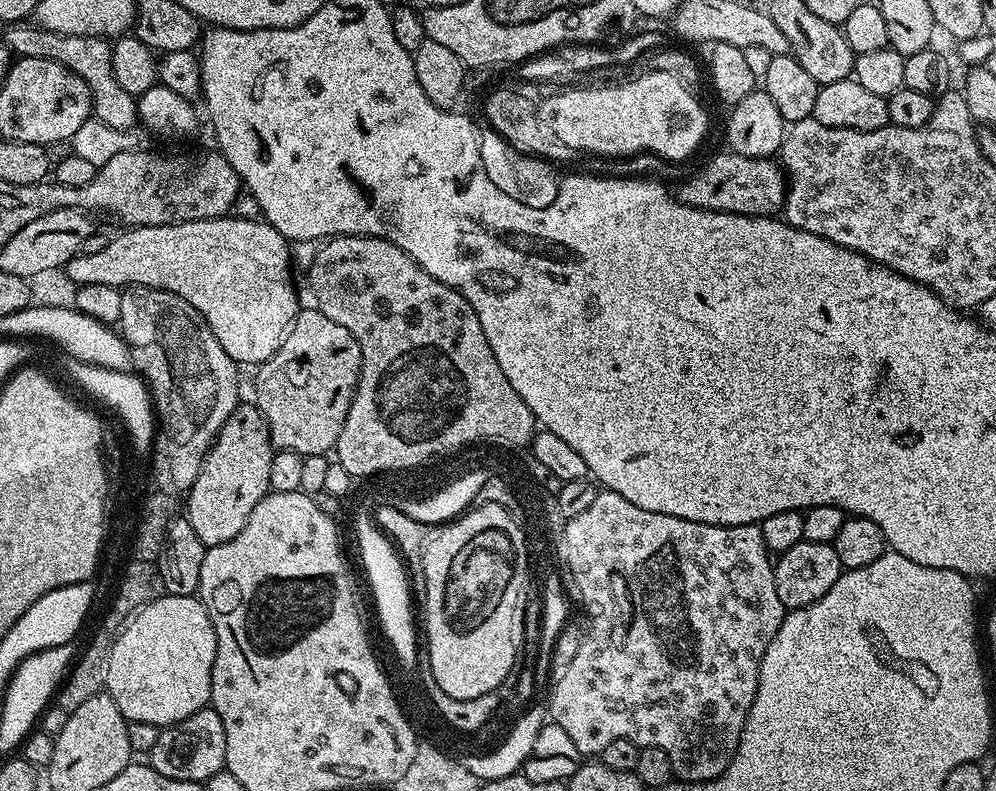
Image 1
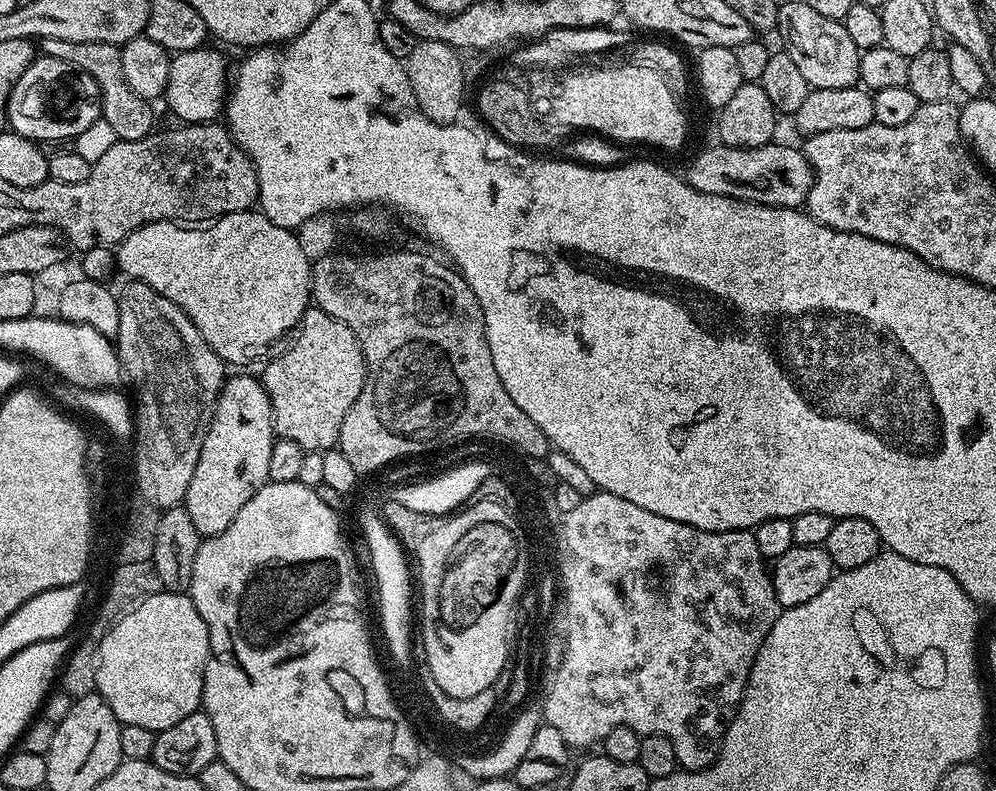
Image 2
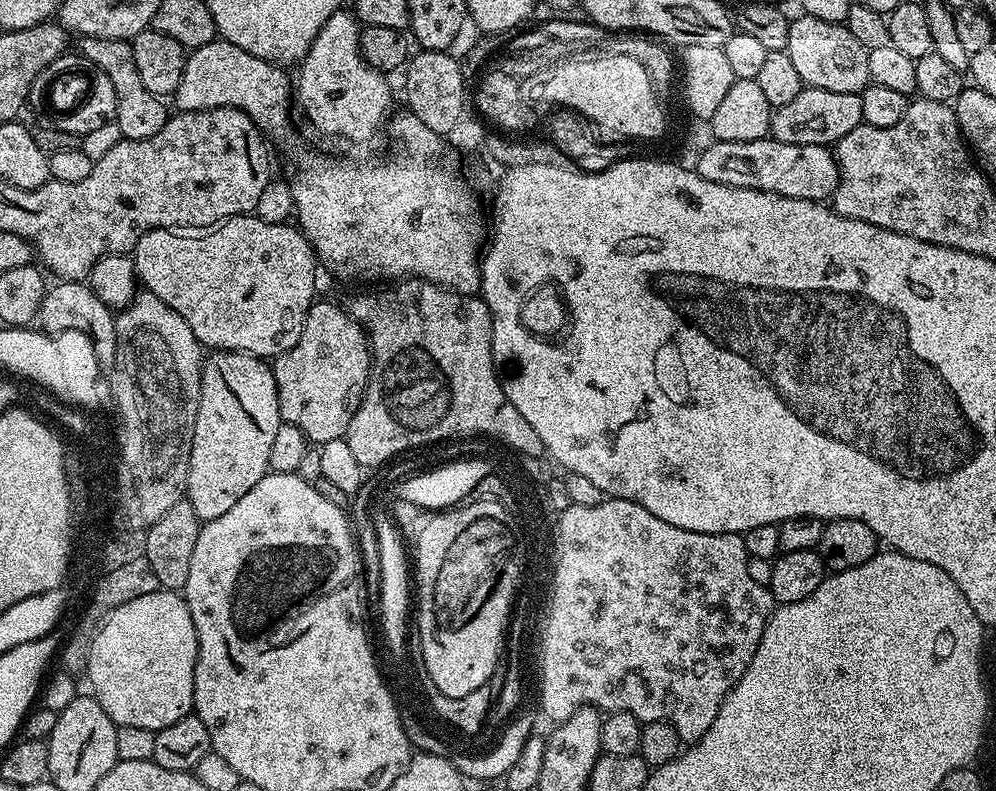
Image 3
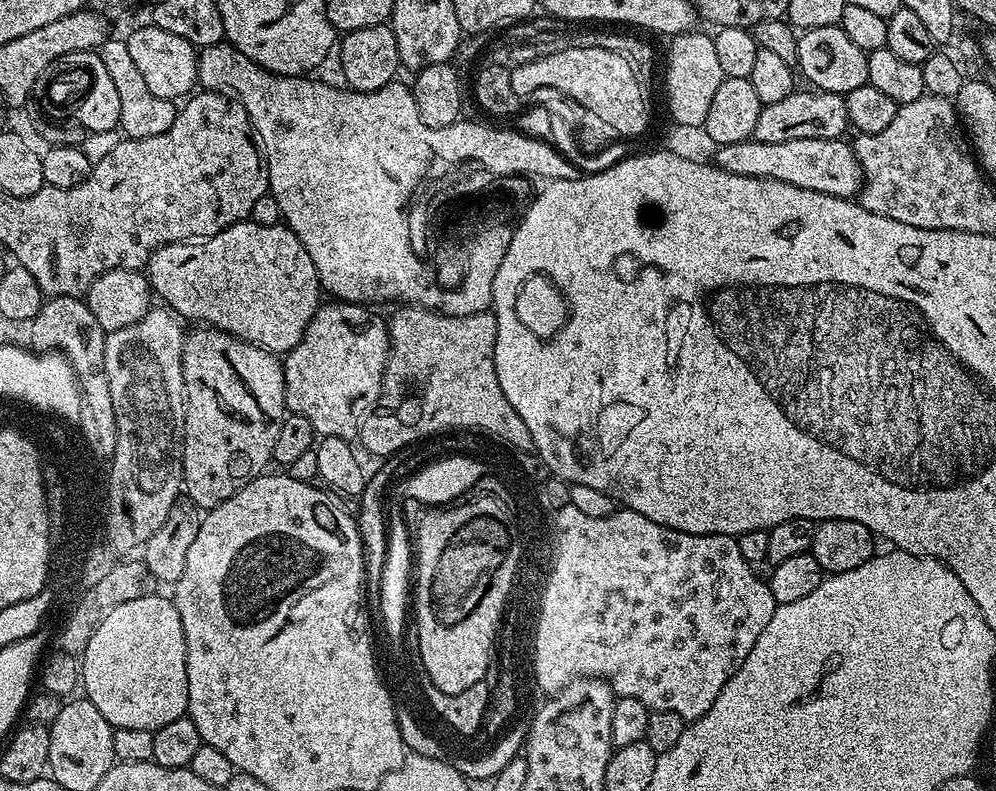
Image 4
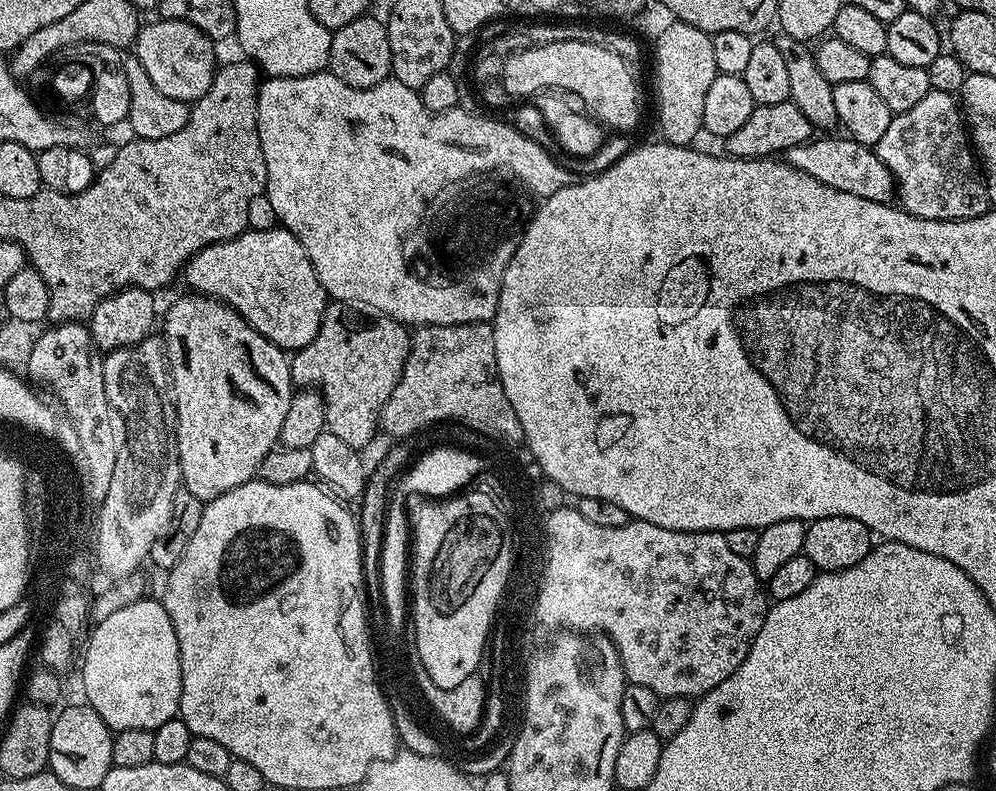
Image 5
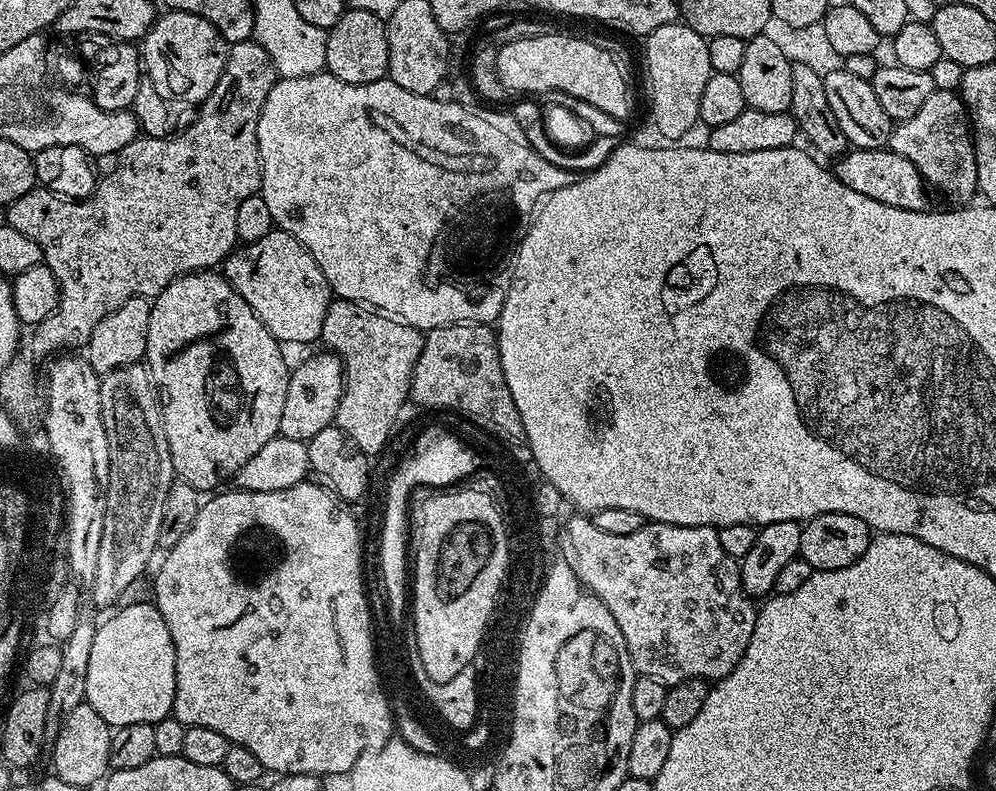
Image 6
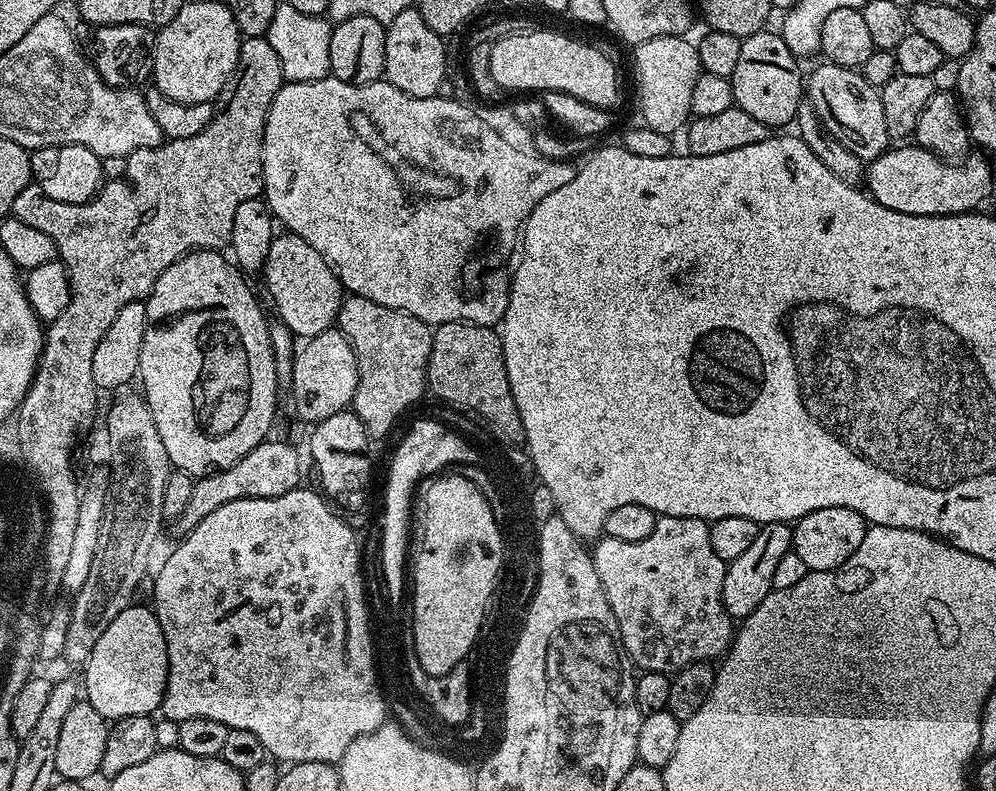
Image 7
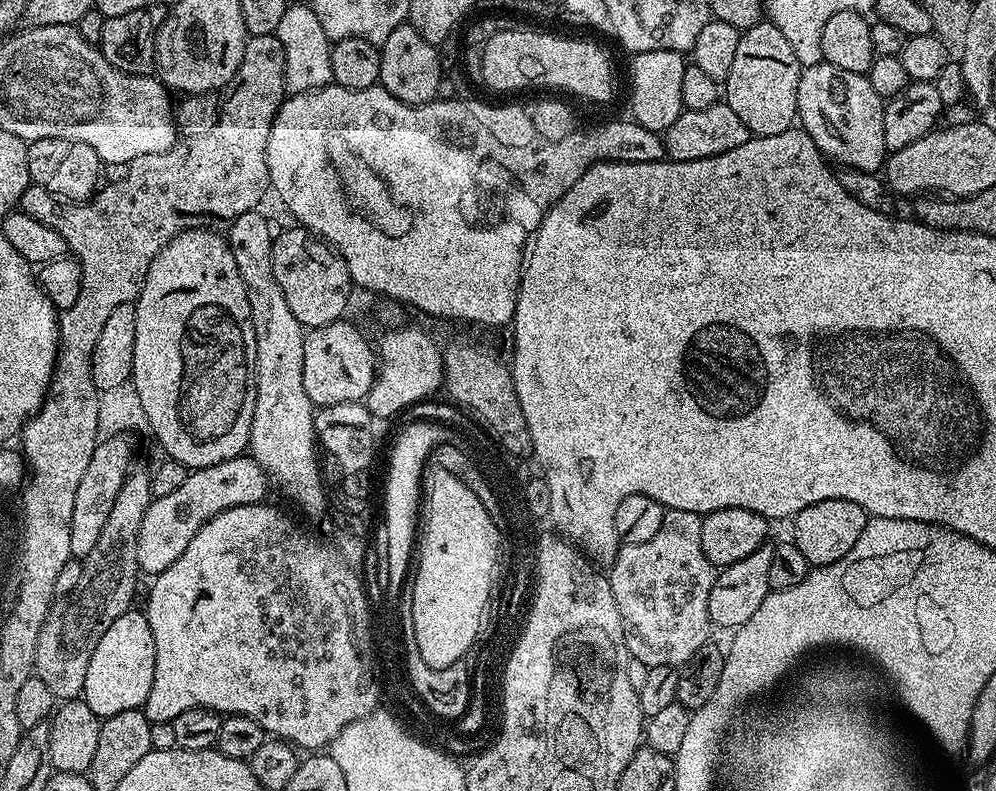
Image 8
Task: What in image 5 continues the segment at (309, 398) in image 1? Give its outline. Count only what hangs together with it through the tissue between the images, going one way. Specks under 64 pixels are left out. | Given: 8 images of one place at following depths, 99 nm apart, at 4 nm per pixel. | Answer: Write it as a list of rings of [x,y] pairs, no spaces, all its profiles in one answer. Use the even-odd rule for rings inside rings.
[[[329,303],[314,342],[290,356],[293,385],[319,392],[324,399],[327,431],[338,434],[346,446],[357,450],[364,450],[378,433],[380,411],[398,386],[410,343],[409,329],[399,320],[363,314],[368,315],[350,304]]]

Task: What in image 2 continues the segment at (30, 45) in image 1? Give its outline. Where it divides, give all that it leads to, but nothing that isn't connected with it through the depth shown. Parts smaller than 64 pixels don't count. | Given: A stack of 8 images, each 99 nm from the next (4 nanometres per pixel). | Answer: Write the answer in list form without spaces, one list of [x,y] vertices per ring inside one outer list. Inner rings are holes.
[[[45,40],[42,44],[43,55],[53,56],[59,60],[70,62],[75,68],[86,70],[94,82],[98,82],[100,91],[100,115],[110,124],[117,140],[141,140],[152,135],[153,105],[147,100],[138,98],[130,86],[126,86],[126,78],[122,78],[122,62],[120,48],[106,42],[62,42],[61,40]]]

